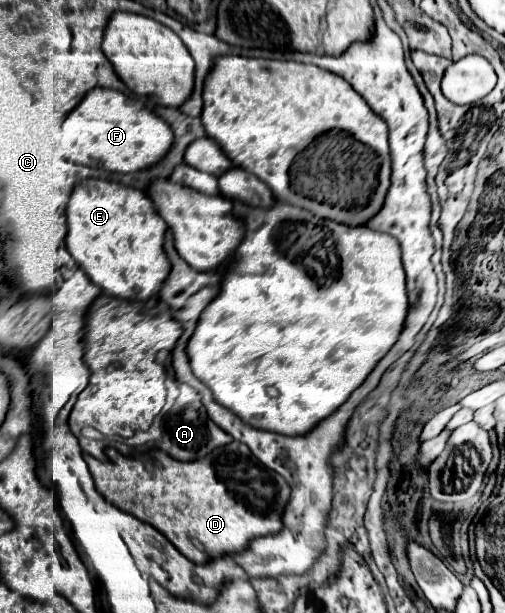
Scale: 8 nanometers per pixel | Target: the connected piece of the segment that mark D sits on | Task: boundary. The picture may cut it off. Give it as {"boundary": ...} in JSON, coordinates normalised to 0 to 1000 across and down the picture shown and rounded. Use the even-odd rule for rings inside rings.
{"boundary":[[[477,721],[430,731],[414,747],[390,754],[354,754],[319,734],[267,747],[251,747],[224,731],[212,731],[208,741],[216,754],[168,741],[188,793],[208,816],[311,861],[386,920],[485,900],[501,878],[560,865],[556,838],[576,796],[560,777],[525,763]]]}

